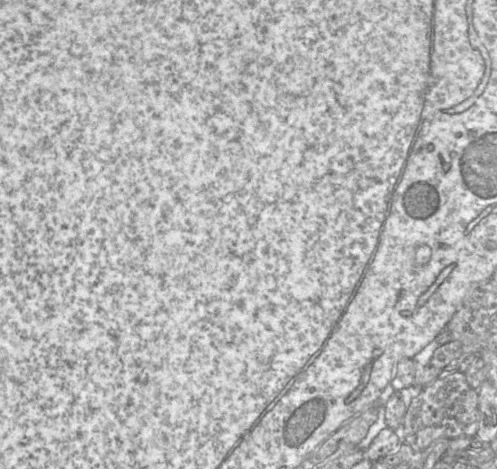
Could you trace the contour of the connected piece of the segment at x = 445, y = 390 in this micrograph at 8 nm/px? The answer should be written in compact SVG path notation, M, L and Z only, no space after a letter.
M457 370L445 374L425 386L417 396L409 398L403 427L403 442L421 452L440 438L473 438L478 429L478 392L470 387L465 373Z

